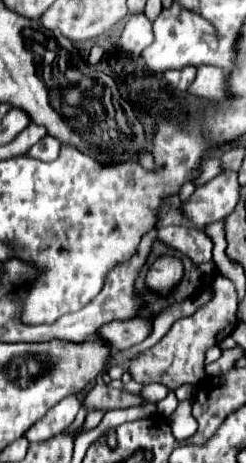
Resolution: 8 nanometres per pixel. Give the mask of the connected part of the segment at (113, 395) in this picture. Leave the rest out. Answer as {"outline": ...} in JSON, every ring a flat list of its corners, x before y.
{"outline":[[96,380,94,388,88,392,84,406,90,410,114,410,114,408,130,408,130,406,142,406,146,400,142,400,140,394,130,394,124,390,116,390,112,386,106,386,102,380]]}

